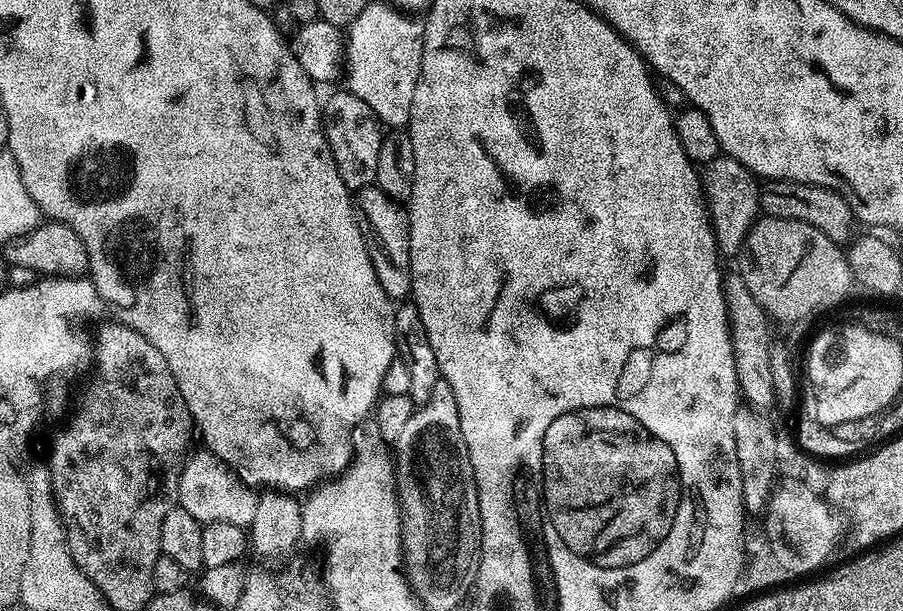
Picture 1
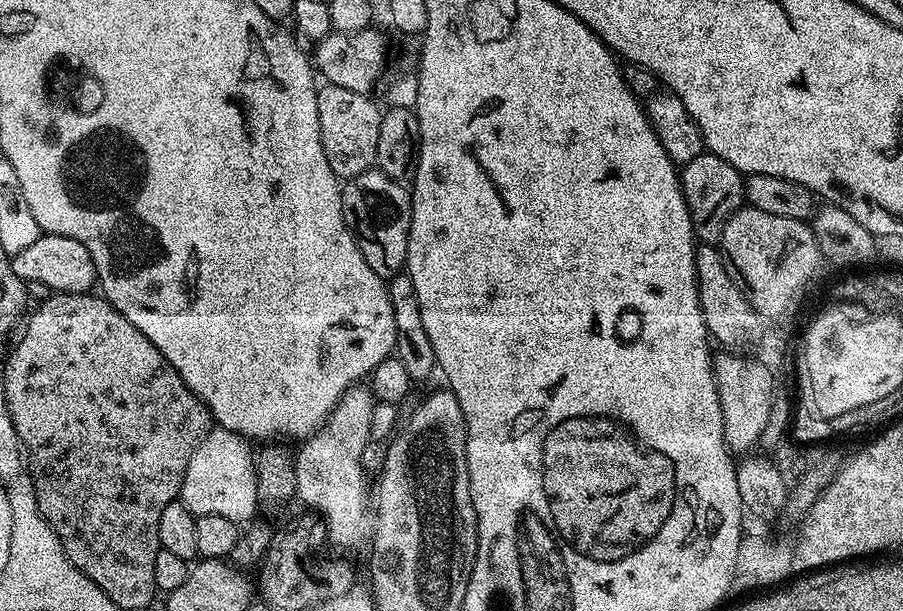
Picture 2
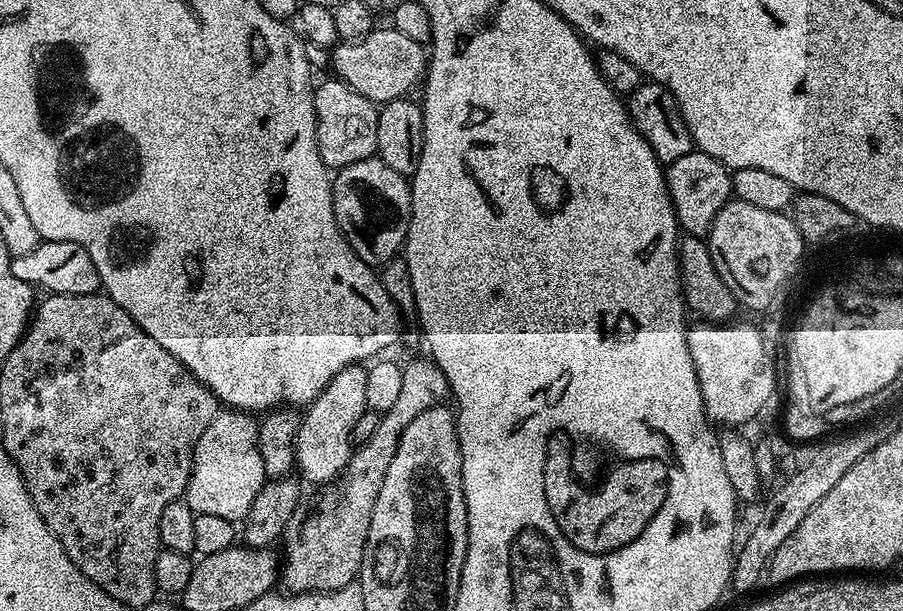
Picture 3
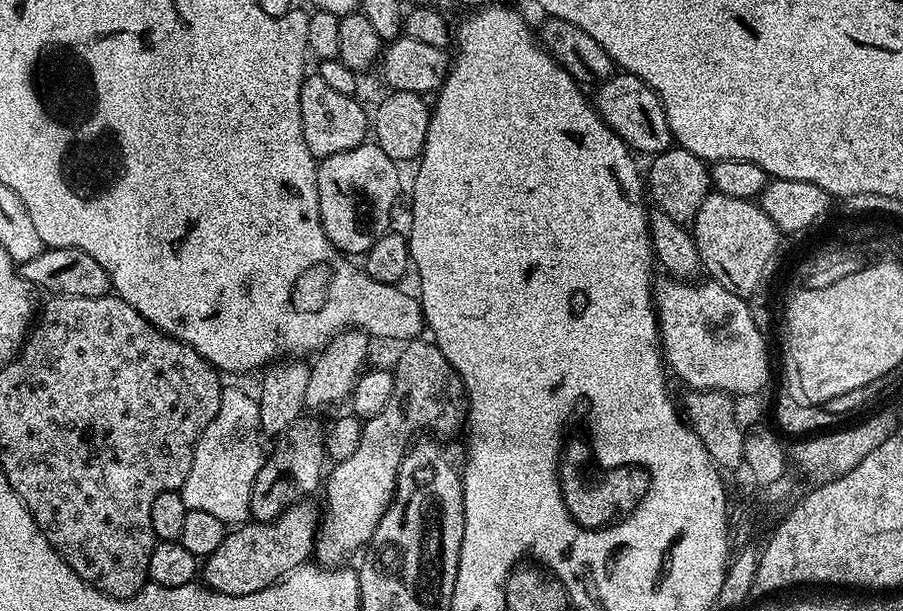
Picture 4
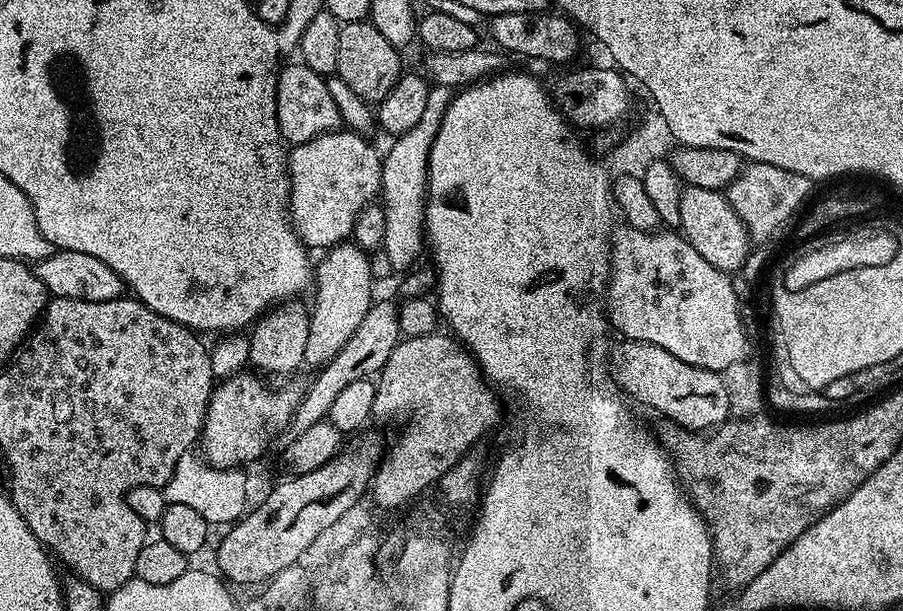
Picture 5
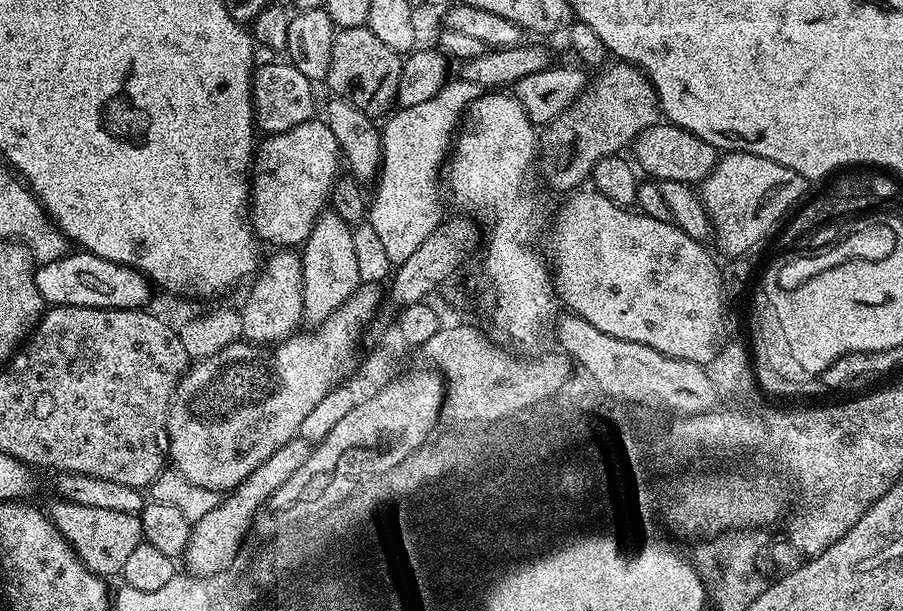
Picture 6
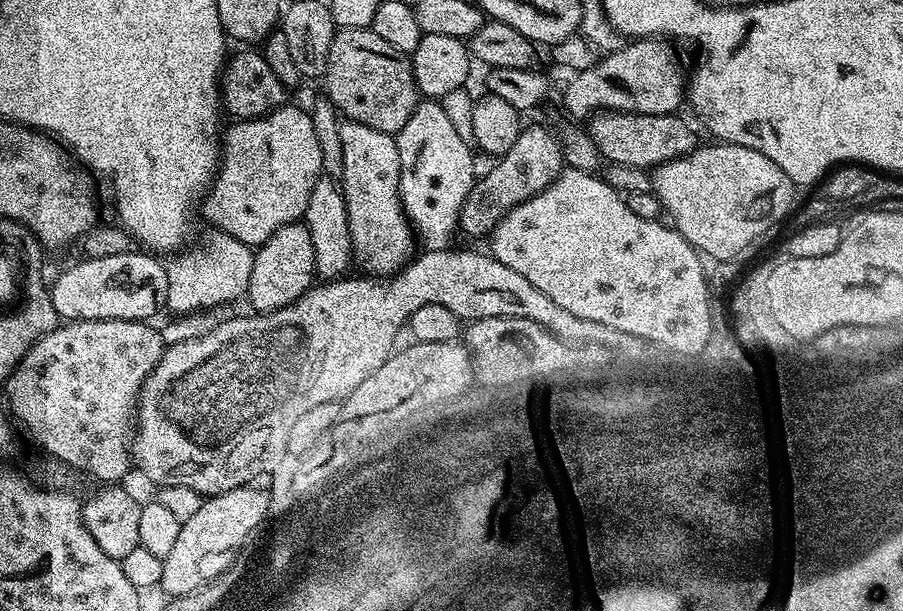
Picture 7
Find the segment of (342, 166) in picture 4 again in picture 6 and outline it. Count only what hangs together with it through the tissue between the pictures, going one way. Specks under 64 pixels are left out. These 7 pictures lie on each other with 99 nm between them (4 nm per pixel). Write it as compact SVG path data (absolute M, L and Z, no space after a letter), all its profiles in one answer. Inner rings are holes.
M313 118L302 122L302 126L294 126L294 130L261 139L254 157L254 179L250 184L253 232L261 241L276 244L272 246L303 245L320 213L331 201L332 187L341 172L342 153L338 138L334 138L333 131L323 119Z

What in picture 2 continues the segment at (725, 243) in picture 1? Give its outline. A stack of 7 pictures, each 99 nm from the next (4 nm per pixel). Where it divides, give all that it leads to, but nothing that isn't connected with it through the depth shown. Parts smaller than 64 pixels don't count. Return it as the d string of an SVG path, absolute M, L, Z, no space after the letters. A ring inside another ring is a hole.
M705 150L694 162L683 165L679 169L680 185L686 198L686 206L690 210L692 229L700 244L719 245L726 224L739 208L745 207L744 195L745 173L740 172L730 162L718 158L713 152Z

